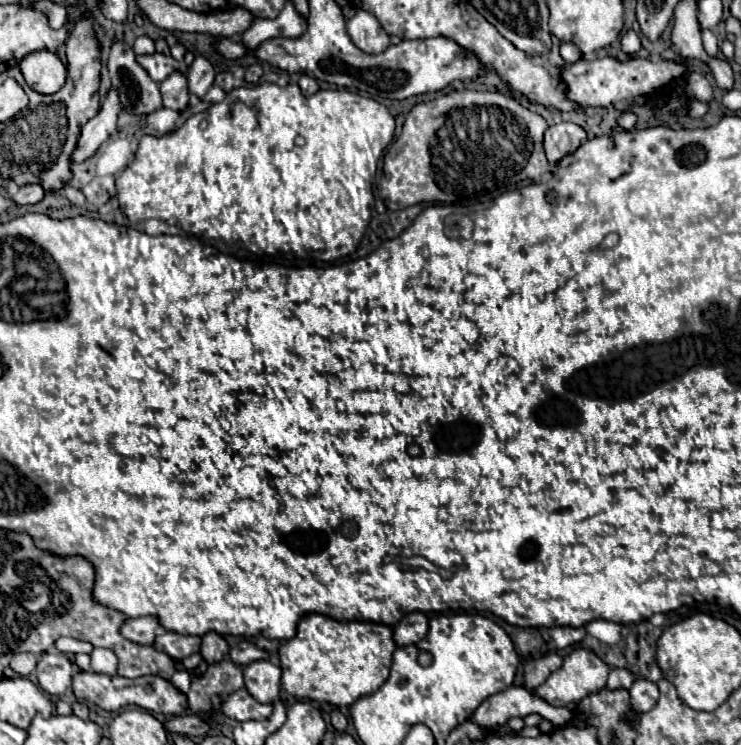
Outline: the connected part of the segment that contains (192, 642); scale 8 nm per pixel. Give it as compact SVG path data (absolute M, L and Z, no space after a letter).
M161 630L155 638L155 648L161 652L167 652L175 660L183 660L201 648L201 636L185 636L177 632L167 632Z

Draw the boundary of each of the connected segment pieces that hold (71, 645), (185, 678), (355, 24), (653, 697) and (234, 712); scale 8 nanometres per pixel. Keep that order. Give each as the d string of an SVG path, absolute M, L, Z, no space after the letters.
M57 638L53 644L53 650L59 650L63 654L79 654L79 652L91 652L93 646L83 642L83 640L75 640L75 638Z
M177 670L171 678L171 682L181 690L181 692L187 692L189 690L189 682L191 682L191 674L187 670Z
M357 10L357 14L347 22L347 34L353 44L367 54L379 54L389 46L389 36L383 32L379 20L363 10Z
M635 680L633 686L629 688L629 702L637 714L651 710L657 704L657 700L659 700L659 690L657 690L655 682Z
M245 688L233 692L223 700L221 712L233 720L267 720L273 712L273 704L261 704L257 702Z

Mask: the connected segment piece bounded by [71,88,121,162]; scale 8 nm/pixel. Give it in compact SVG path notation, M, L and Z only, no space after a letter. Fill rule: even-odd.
M111 88L105 96L105 100L101 102L101 110L95 118L91 118L83 128L81 128L81 136L77 140L77 148L71 156L71 160L75 162L83 162L87 158L91 158L97 148L111 136L111 132L115 132L117 128L117 114L121 112L121 102L119 102L119 92L117 88Z

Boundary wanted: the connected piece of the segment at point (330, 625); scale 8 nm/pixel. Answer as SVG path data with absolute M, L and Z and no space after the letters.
M309 614L297 624L297 634L279 646L279 662L283 670L281 688L295 698L327 702L333 706L351 706L355 700L379 690L387 680L395 648L391 628L385 624L339 622L323 614Z

